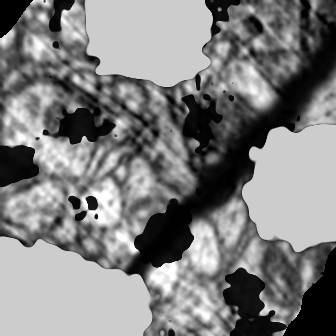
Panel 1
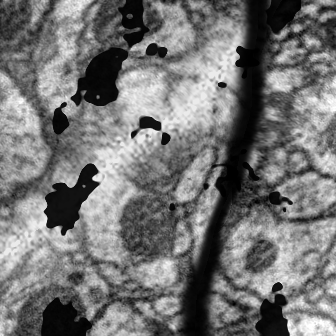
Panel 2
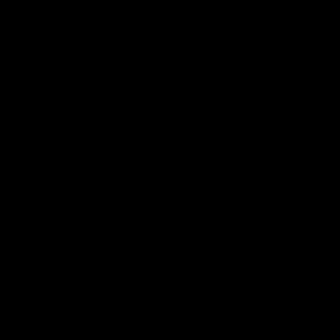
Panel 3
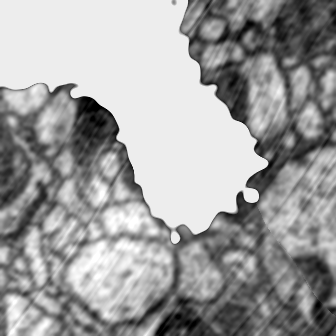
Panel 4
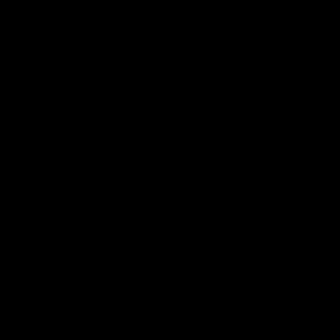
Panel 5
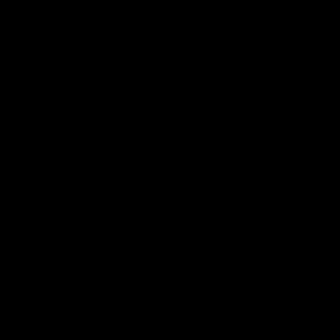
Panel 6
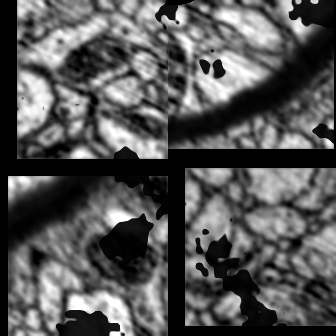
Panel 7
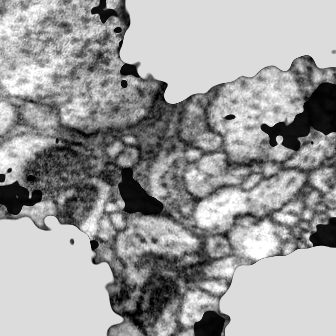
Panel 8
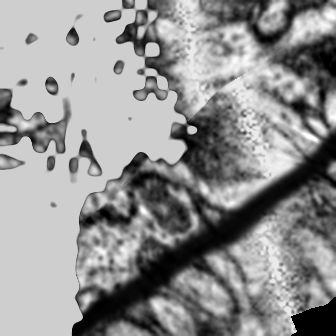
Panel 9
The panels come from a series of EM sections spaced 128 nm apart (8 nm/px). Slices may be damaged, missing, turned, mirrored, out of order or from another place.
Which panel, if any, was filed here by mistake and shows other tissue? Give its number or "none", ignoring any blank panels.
9

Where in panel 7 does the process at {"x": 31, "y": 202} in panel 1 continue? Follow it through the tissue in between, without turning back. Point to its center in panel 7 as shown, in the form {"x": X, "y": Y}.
{"x": 127, "y": 92}

